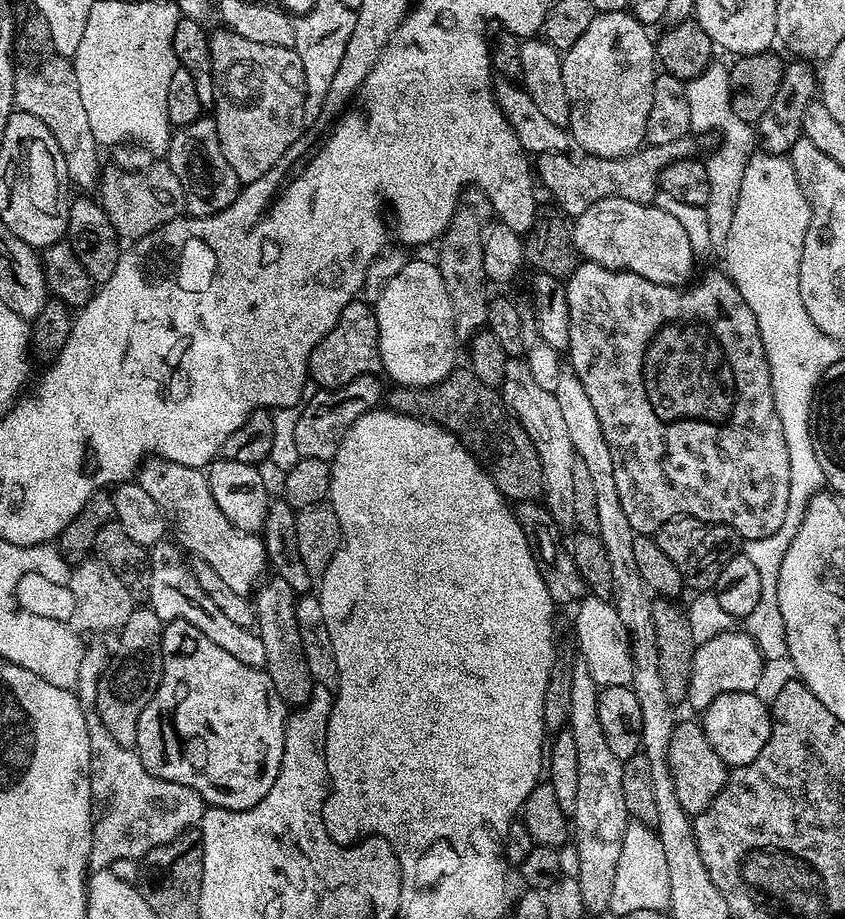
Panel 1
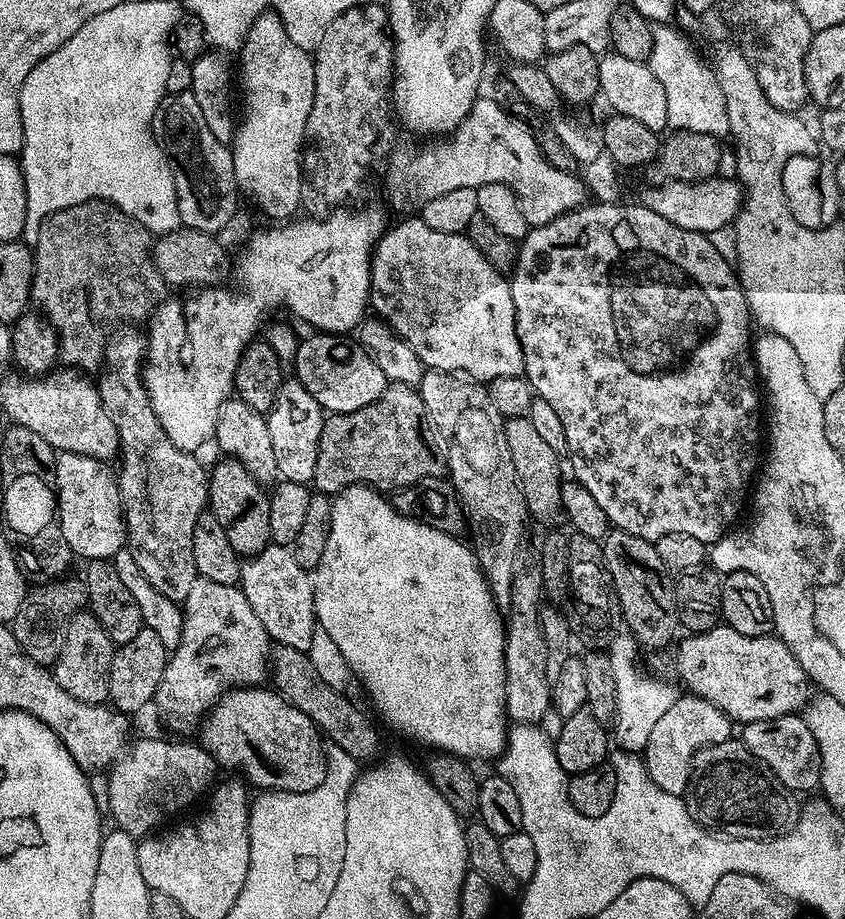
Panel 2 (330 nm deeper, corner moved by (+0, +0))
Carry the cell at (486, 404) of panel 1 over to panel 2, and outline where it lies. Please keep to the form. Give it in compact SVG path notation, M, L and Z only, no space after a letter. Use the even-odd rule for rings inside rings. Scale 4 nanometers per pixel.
M389 383L388 388L382 390L374 402L370 402L370 406L362 406L362 410L353 412L334 412L325 419L312 484L320 494L335 494L352 484L367 484L377 490L403 490L419 485L427 481L424 480L427 476L436 476L439 472L442 472L442 464L426 439L424 403L419 391L410 385Z

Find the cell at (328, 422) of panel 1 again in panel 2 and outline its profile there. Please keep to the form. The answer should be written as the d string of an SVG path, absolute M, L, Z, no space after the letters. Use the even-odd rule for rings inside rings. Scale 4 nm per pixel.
M286 378L280 384L274 398L274 406L266 413L270 442L274 445L274 458L278 462L280 480L311 485L314 466L318 462L318 442L322 438L322 426L326 419L323 406L295 378Z

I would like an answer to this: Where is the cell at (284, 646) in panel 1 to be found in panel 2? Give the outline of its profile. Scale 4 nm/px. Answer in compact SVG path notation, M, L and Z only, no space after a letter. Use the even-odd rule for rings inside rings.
M220 458L213 468L211 466L207 507L216 515L218 522L222 522L226 538L230 538L230 546L234 546L237 556L241 558L258 555L272 539L268 497L265 485L258 483L234 458Z

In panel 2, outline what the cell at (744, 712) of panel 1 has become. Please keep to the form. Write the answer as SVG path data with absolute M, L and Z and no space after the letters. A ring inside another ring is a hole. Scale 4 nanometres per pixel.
M793 714L779 716L769 720L759 720L744 724L742 743L748 753L759 760L765 768L769 768L783 784L792 792L803 794L820 786L820 751L818 742L814 742L814 734L810 734L810 726L806 726L803 715Z

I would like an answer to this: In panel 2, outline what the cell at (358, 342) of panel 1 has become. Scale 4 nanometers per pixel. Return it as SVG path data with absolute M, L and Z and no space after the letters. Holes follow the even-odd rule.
M313 334L308 338L301 339L297 346L297 358L294 363L295 379L300 380L302 386L306 386L306 390L310 390L310 394L314 394L314 398L328 414L362 410L362 406L370 406L370 402L374 402L382 394L382 390L388 388L390 383L386 374L374 362L374 358L370 356L367 350L355 339L348 339L352 338L345 338L340 334Z

